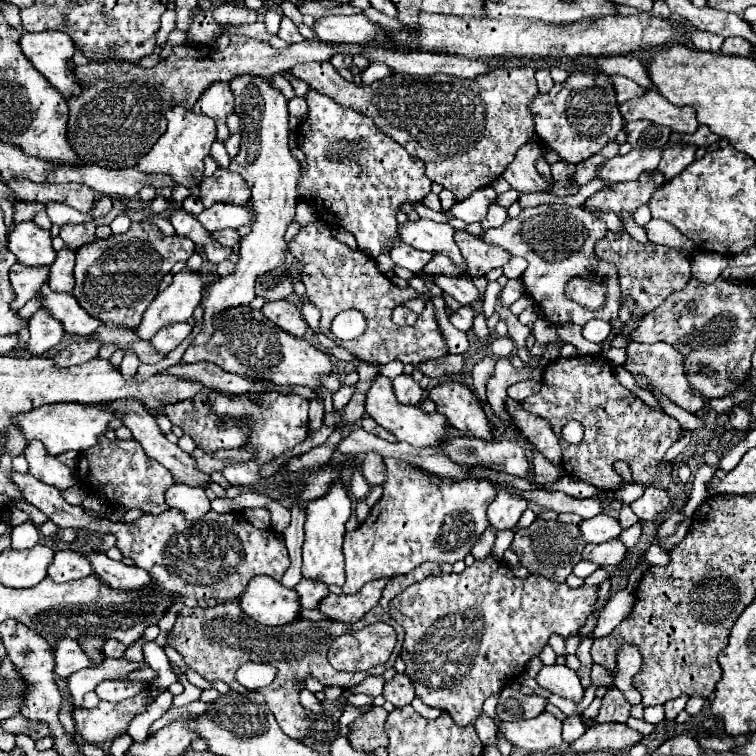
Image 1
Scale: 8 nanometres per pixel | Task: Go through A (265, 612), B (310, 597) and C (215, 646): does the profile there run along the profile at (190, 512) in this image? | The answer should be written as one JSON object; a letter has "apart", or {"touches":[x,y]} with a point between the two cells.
{"A":"apart","B":"apart","C":"apart"}

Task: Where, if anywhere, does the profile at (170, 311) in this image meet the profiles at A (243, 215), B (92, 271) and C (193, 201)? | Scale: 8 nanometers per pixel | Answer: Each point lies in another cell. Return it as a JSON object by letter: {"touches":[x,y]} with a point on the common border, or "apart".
{"A":"apart","B":{"touches":[145,311]},"C":"apart"}

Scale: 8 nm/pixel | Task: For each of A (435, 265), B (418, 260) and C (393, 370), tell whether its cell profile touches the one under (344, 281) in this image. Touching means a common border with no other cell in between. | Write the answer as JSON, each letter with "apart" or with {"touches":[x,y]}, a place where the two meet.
{"A":"apart","B":"apart","C":{"touches":[393,360]}}

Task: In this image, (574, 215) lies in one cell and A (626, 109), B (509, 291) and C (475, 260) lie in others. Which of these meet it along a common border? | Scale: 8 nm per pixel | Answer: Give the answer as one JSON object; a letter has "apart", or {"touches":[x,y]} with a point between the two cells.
{"A":"apart","B":{"touches":[523,285]},"C":{"touches":[496,246]}}

